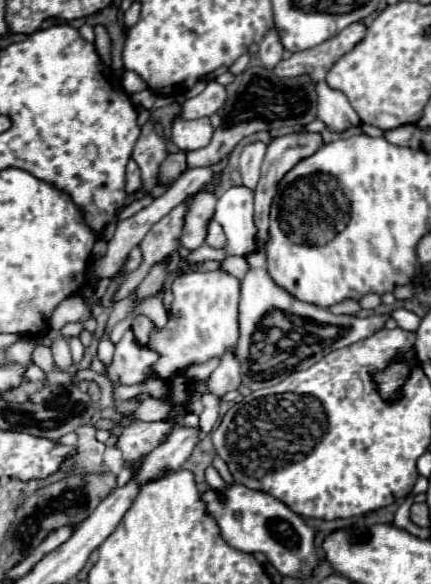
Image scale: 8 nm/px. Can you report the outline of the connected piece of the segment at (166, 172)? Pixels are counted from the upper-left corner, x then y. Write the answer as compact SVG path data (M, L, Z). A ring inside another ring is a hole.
M168 154L168 158L160 166L160 182L172 182L182 172L186 172L186 158L184 158L184 154Z

